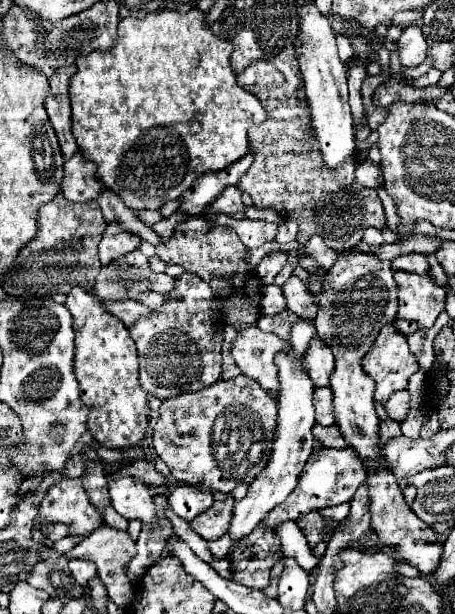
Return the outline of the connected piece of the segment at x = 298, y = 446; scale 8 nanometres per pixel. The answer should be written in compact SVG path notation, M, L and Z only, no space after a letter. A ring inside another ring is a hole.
M300 317L290 329L288 349L276 353L276 365L278 365L278 371L280 371L278 373L280 375L280 391L278 391L278 419L276 419L270 459L266 463L264 471L260 471L260 475L250 483L246 497L242 501L236 501L230 531L222 539L208 543L208 547L210 547L210 551L216 559L228 557L234 543L238 539L246 537L276 505L280 505L290 495L290 491L298 483L298 475L300 475L302 467L306 465L308 457L312 455L312 443L314 443L314 435L312 435L314 383L312 383L308 371L304 371L304 357L306 357L306 351L308 351L308 345L310 345L312 337L316 337L314 321Z

